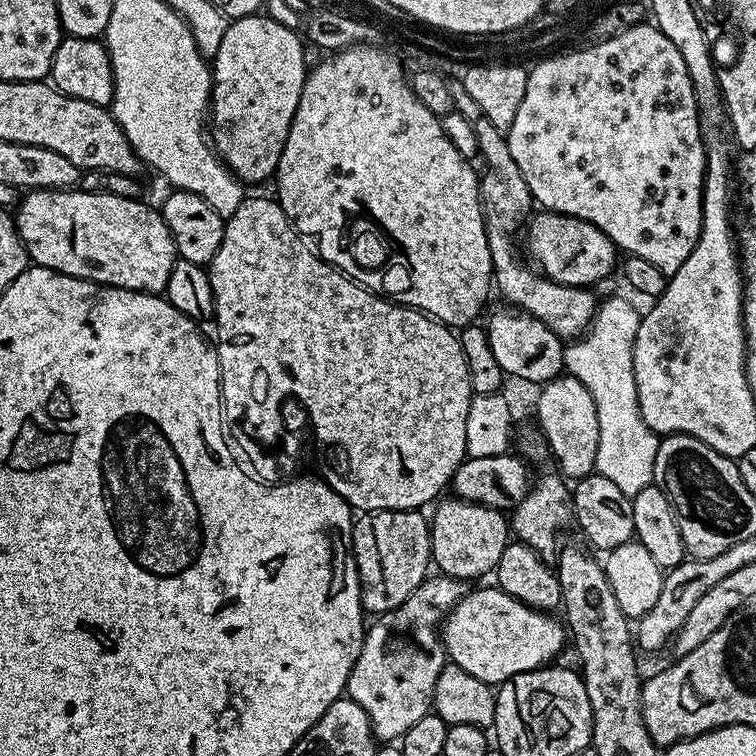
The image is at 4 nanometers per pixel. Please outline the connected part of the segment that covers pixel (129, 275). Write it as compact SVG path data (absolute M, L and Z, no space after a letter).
M37 188L21 199L15 209L14 219L33 265L74 278L92 280L96 284L108 284L111 288L160 294L167 289L170 270L174 270L178 257L174 238L163 215L144 203L143 199L131 200L105 192Z

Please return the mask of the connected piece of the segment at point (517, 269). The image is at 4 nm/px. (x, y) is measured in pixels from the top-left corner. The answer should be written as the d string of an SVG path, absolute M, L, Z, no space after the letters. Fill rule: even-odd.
M456 78L451 81L452 97L456 103L455 111L460 112L474 126L474 134L478 138L479 159L488 163L488 173L480 176L480 198L486 209L484 222L488 226L488 245L492 255L492 271L494 284L505 296L511 307L527 312L529 316L538 318L561 340L568 342L573 338L579 338L587 332L588 327L596 316L598 297L588 288L575 288L554 282L550 277L535 267L520 264L516 257L516 244L512 241L512 235L527 225L534 212L534 201L530 194L530 186L522 178L514 158L510 154L505 133L499 132L490 123L490 118L478 110L478 102L466 94L466 86L463 79Z

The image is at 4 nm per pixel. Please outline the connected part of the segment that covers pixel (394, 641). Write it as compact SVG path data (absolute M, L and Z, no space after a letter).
M443 574L429 575L406 598L406 602L389 607L364 633L364 645L358 654L358 662L354 662L354 670L350 670L350 678L346 689L347 699L358 702L372 723L372 734L380 742L396 742L418 722L418 718L429 715L433 711L432 695L438 682L438 674L442 674L446 663L446 653L441 629L445 616L451 612L466 591L465 581L455 580L453 576Z

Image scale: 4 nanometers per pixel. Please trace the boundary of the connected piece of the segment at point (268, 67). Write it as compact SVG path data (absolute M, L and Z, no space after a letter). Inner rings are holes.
M268 15L241 16L229 23L226 35L222 37L222 46L218 46L218 54L211 61L212 99L210 101L210 143L221 162L245 185L260 184L263 180L271 181L276 175L276 167L282 158L282 150L286 146L286 138L290 134L290 126L292 125L294 114L298 110L298 98L302 94L302 86L304 85L306 75L306 67L304 68L304 48L306 49L306 44L300 32L286 30L286 26L274 22Z

